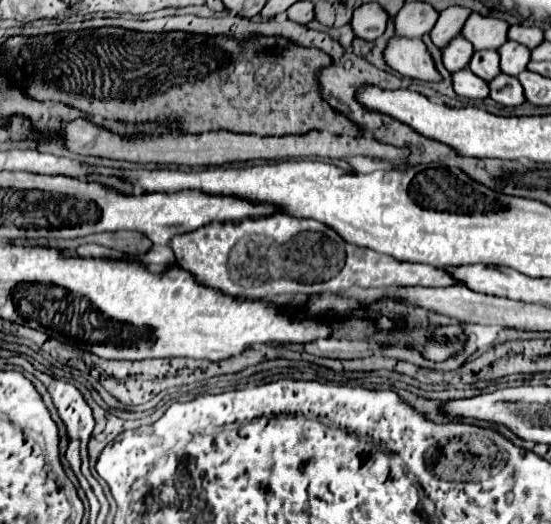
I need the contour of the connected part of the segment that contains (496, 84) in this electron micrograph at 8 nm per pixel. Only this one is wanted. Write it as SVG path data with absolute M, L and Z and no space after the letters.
M496 75L496 79L492 79L488 83L490 87L490 99L494 99L496 103L500 105L508 105L508 107L514 107L514 105L520 105L524 103L524 91L522 91L522 85L516 77L512 75Z

